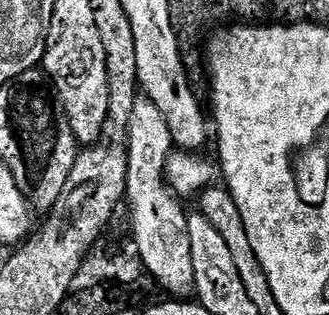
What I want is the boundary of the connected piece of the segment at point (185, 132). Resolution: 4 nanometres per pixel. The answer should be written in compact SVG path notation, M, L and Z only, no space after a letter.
M175 23L168 28L168 38L162 38L162 34L152 36L148 30L144 32L144 26L130 26L134 30L134 54L137 58L137 78L139 91L162 114L166 126L172 135L173 145L186 153L199 153L200 147L210 140L210 128L204 125L204 112L202 104L190 97L190 82L185 76L181 76L180 68L180 37Z

